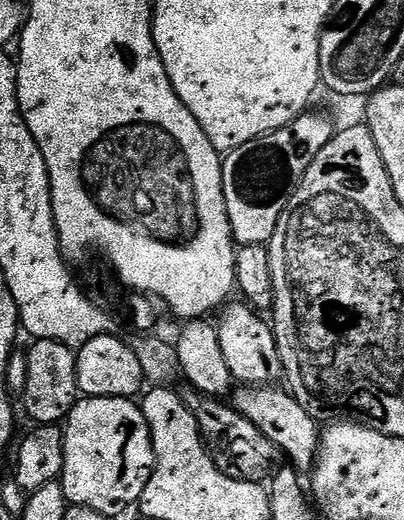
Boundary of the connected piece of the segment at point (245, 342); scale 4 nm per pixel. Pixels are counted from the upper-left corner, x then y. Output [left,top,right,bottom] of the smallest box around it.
[216,302,284,386]

